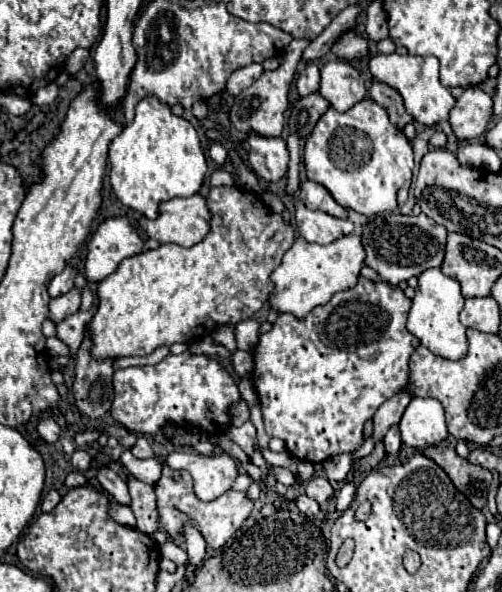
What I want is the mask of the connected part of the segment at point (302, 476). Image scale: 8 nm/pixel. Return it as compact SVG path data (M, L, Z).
M300 462L300 464L298 464L296 482L298 482L298 484L304 484L304 482L308 482L312 476L314 476L314 466L312 466L310 462Z

